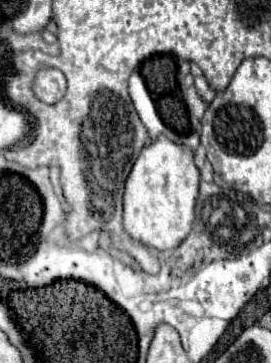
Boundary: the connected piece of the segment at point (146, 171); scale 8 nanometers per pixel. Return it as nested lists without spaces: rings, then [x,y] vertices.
[[[164,134],[138,154],[124,188],[124,228],[126,232],[156,250],[176,248],[192,230],[198,198],[200,170],[188,146],[168,140]]]

